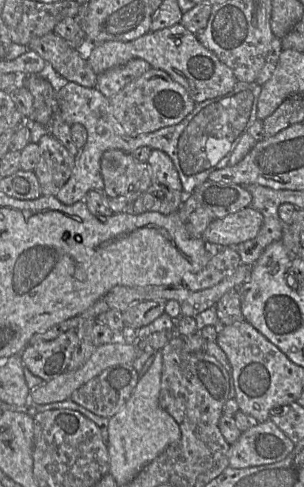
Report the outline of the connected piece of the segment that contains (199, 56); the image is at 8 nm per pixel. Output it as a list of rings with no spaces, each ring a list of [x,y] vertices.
[[[182,24],[149,31],[147,34],[128,42],[106,41],[95,44],[86,56],[87,63],[96,75],[124,65],[135,58],[145,60],[152,68],[167,72],[186,90],[196,104],[228,94],[238,82],[233,71],[222,63],[213,52],[205,48],[199,42],[197,35],[188,31]]]

